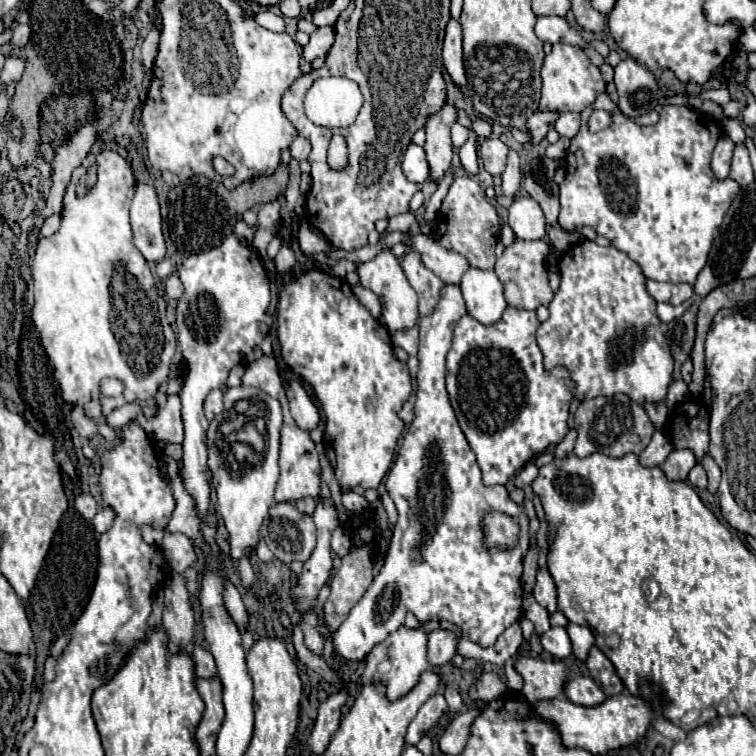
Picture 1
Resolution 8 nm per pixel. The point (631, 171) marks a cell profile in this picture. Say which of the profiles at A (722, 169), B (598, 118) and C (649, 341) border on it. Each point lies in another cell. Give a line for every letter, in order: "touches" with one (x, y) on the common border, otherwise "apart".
A: touches (710, 159)
B: touches (603, 128)
C: touches (632, 260)

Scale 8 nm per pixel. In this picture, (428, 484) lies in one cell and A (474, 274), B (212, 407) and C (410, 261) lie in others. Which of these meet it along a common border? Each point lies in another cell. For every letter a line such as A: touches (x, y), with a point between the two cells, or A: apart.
A: touches (463, 298)
B: apart
C: touches (436, 303)

